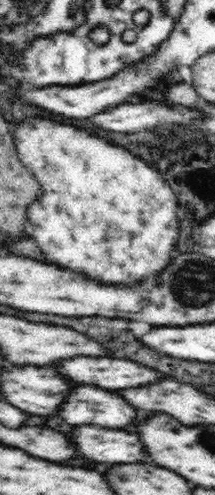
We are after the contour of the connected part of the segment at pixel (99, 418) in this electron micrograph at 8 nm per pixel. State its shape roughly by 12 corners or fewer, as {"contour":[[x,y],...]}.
{"contour":[[96,386],[72,388],[58,410],[68,424],[124,430],[143,412]]}

